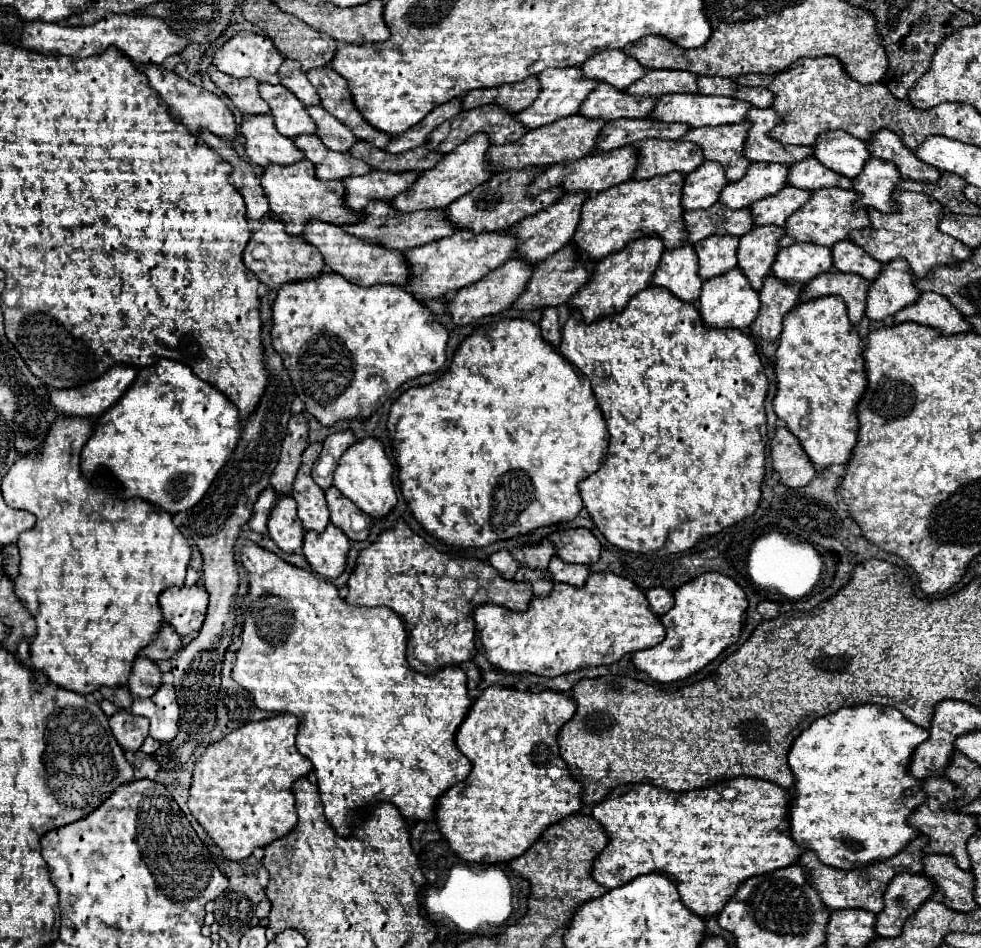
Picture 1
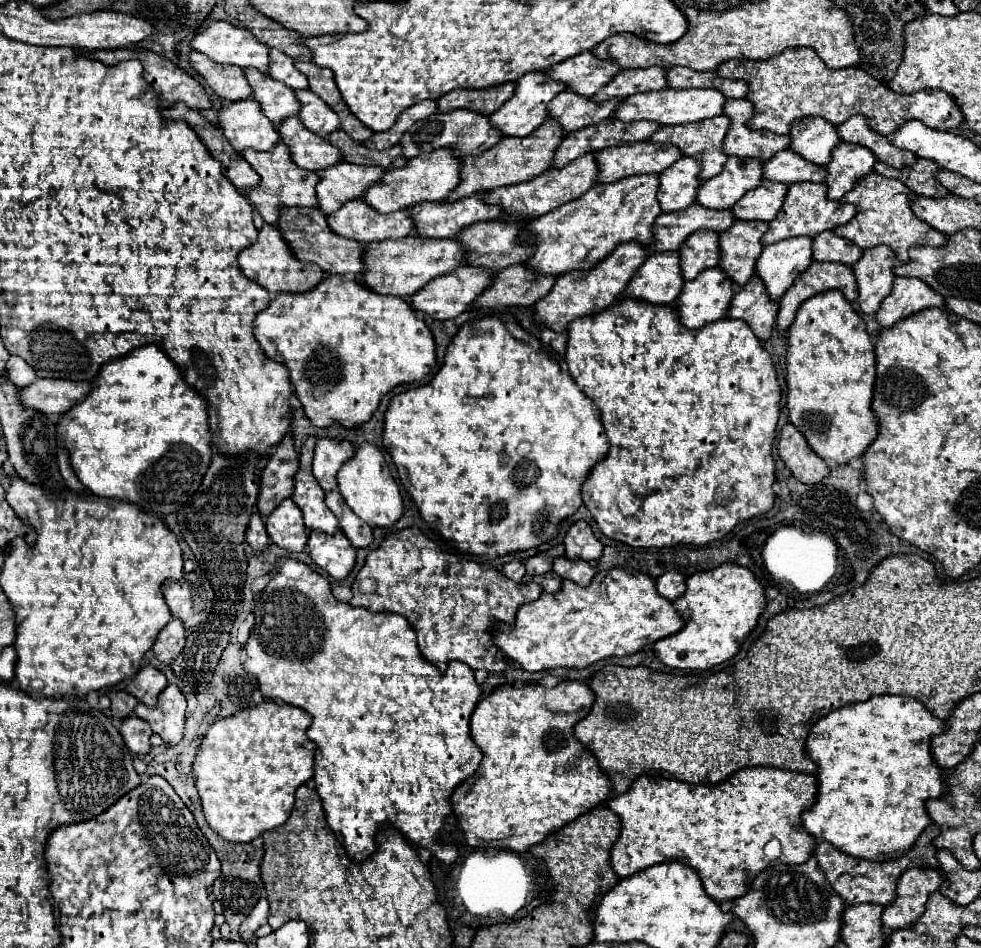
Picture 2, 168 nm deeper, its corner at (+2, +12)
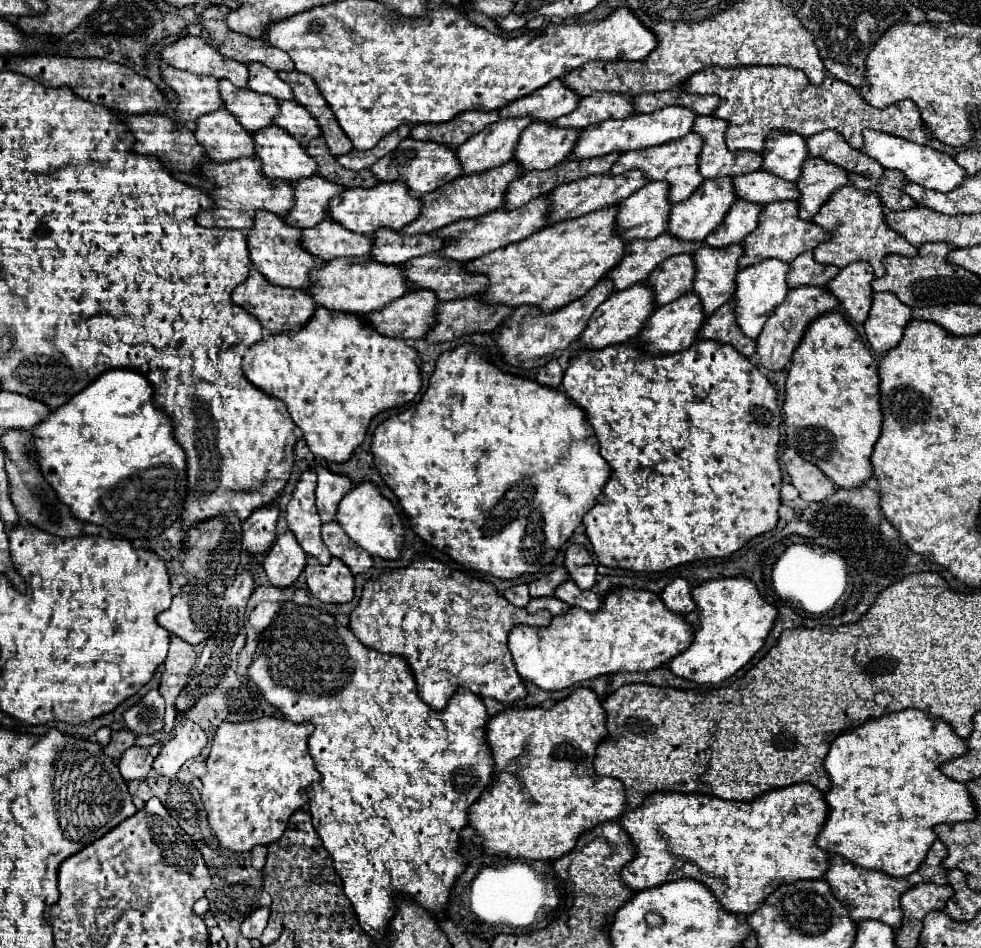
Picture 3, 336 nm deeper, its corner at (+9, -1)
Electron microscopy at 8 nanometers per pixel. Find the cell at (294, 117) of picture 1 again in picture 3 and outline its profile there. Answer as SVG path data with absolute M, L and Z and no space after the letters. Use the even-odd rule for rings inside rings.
M228 79L220 81L220 97L224 107L236 117L236 121L240 121L248 133L256 133L258 129L270 125L278 113L278 103L274 97L238 89L228 83Z

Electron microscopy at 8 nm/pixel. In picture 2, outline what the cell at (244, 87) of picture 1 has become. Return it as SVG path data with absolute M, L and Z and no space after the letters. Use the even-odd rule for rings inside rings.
M191 50L191 66L207 80L217 96L231 102L251 98L251 86L247 86L247 80L243 78L243 68L219 66L197 50Z

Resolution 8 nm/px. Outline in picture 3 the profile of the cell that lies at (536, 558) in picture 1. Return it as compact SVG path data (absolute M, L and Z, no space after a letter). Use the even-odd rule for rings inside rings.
M562 567L562 569L538 579L538 581L530 583L530 595L532 597L552 597L556 587L562 585L564 581L568 581L568 571Z

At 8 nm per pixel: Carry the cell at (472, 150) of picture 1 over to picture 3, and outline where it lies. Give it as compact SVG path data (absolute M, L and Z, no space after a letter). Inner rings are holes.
M394 181L394 183L378 183L372 189L346 189L346 191L342 191L334 199L330 199L328 217L334 223L340 223L342 227L346 227L348 231L354 231L360 235L370 235L380 227L402 229L412 219L416 219L416 215L420 215L420 209L422 209L420 201L410 197L408 187L400 181Z

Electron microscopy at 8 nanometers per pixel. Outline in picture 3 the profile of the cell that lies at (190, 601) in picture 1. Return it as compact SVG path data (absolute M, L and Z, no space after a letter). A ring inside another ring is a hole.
M188 583L174 595L172 605L158 615L158 625L190 645L206 641L218 627L220 607L206 585Z

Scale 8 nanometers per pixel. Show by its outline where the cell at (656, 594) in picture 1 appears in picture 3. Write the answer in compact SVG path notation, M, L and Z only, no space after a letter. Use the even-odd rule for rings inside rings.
M682 577L674 579L674 581L664 589L662 601L664 601L664 605L666 605L668 609L672 609L672 611L676 611L676 613L684 613L684 615L688 615L688 613L692 613L692 611L696 609L696 603L694 603L694 599L692 599L692 595L690 595L690 585L688 585L688 581L682 579Z

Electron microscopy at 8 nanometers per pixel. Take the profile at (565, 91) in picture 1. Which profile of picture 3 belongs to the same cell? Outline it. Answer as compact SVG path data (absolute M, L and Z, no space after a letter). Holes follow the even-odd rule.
M514 117L514 119L500 119L486 127L464 147L456 149L456 157L462 165L462 175L484 173L494 167L500 167L512 159L520 133L532 123L530 117Z

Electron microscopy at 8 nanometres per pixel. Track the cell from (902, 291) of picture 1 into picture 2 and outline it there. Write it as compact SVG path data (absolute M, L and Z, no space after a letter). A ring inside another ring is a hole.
M875 246L863 252L863 258L853 266L857 288L859 288L859 306L865 314L875 314L887 294L893 290L895 274L895 252L887 246Z

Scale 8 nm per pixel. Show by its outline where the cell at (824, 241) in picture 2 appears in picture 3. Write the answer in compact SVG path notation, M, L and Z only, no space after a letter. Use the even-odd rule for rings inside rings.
M812 251L800 255L800 259L794 259L790 263L788 273L788 285L800 287L800 285L812 285L812 287L824 287L828 281L836 277L840 269L832 265L820 265L814 261Z

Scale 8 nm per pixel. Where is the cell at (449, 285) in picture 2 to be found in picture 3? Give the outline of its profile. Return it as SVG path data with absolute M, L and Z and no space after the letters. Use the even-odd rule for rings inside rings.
M410 291L404 299L396 299L396 303L388 303L388 307L362 319L384 337L420 339L436 323L436 305L438 299L432 291Z

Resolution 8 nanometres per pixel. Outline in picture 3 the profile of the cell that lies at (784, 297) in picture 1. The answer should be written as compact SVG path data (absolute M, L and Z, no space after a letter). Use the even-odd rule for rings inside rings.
M734 299L724 303L708 319L704 319L704 327L700 327L700 339L708 339L708 341L716 341L716 343L728 343L736 351L740 351L740 355L752 357L756 353L756 341L748 339L738 329L732 303L734 303Z

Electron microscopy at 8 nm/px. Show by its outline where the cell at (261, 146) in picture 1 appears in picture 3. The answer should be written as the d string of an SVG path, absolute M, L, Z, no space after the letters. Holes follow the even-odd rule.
M224 107L196 119L194 135L196 141L206 149L208 159L216 163L254 157L252 135L244 131L232 113Z

